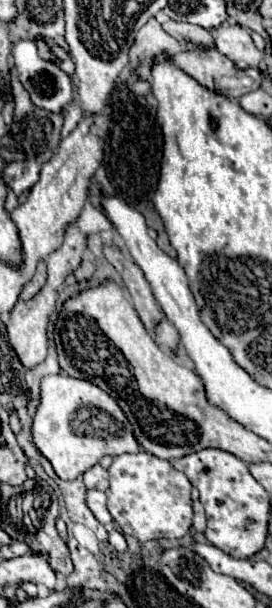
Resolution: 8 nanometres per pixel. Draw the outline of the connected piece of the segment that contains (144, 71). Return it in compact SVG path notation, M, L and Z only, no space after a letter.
M150 19L136 35L134 45L130 47L130 69L138 75L140 81L150 81L150 65L164 51L184 51L182 45L170 37L156 19Z

